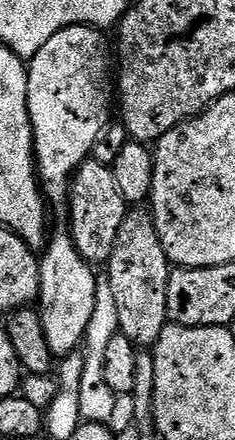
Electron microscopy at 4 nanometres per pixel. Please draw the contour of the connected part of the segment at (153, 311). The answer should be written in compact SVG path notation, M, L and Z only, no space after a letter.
M134 206L127 211L120 234L116 234L109 268L110 296L114 299L114 312L118 315L117 331L127 336L139 349L153 349L168 323L168 282L172 265L164 254L153 215L145 207Z

